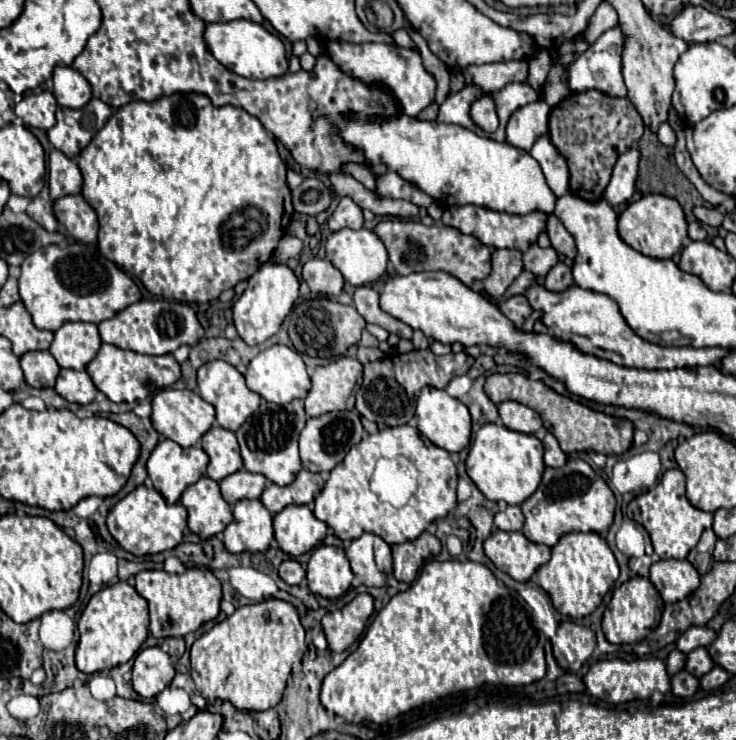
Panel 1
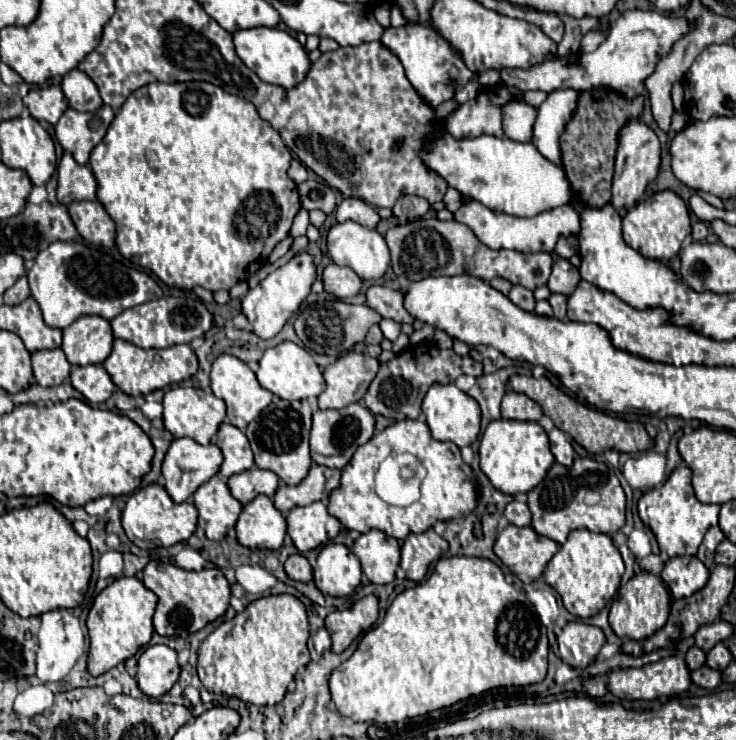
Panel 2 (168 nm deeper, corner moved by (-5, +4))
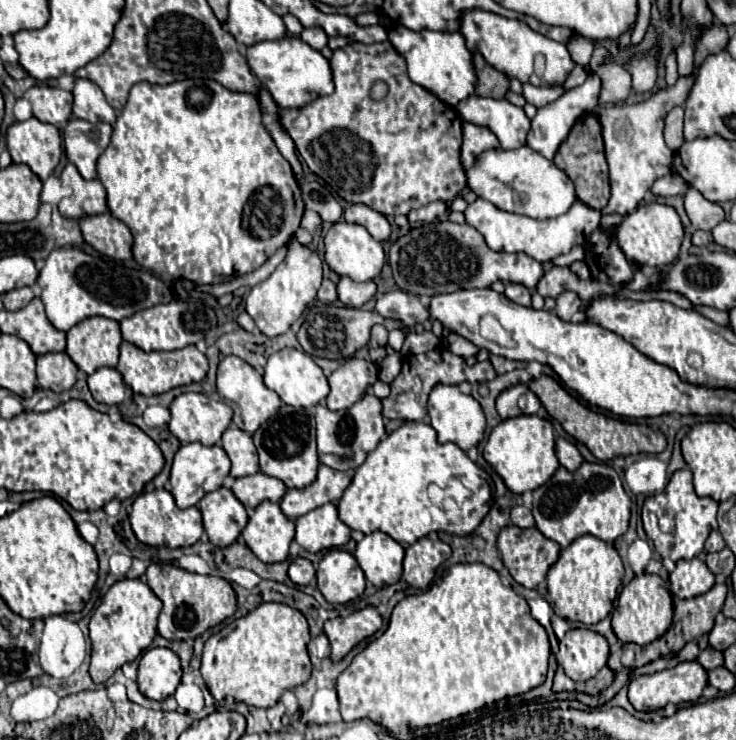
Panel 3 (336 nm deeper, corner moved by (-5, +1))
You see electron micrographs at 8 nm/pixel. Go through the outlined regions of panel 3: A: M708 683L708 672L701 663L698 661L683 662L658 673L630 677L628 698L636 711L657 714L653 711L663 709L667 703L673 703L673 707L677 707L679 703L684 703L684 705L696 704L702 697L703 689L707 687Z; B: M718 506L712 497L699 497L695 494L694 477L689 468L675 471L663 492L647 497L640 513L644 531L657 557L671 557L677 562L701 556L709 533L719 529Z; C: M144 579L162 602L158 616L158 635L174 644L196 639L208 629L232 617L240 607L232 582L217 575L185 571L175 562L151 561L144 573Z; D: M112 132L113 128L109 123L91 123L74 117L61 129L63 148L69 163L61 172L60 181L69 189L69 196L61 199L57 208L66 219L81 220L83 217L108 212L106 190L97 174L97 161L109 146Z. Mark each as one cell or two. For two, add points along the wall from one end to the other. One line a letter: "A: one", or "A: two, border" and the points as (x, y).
A: one
B: one
C: one
D: two, border (69, 162), (87, 180), (97, 178)

